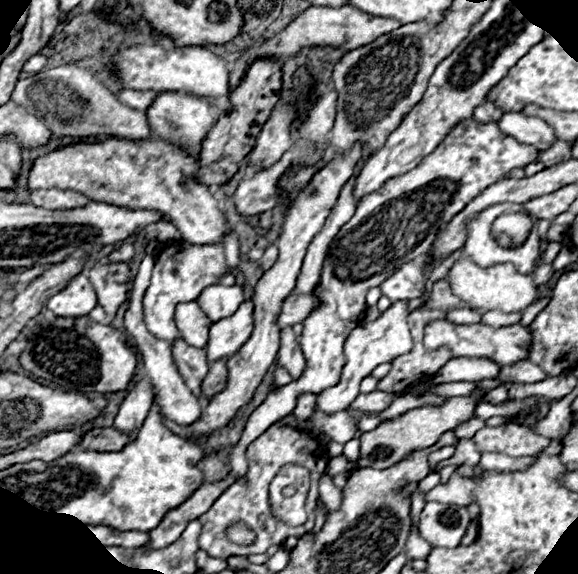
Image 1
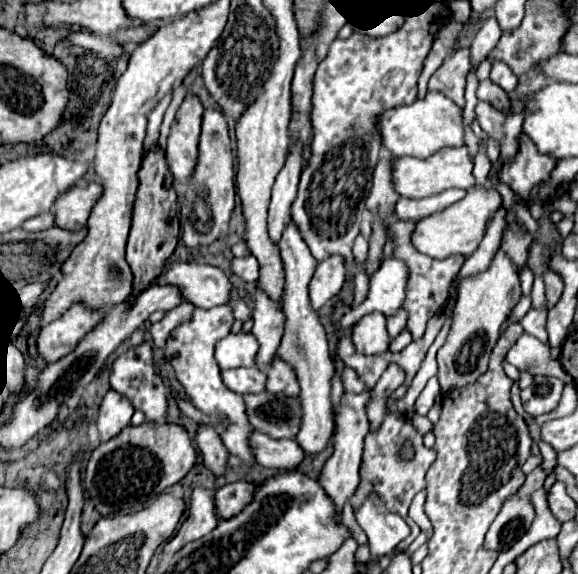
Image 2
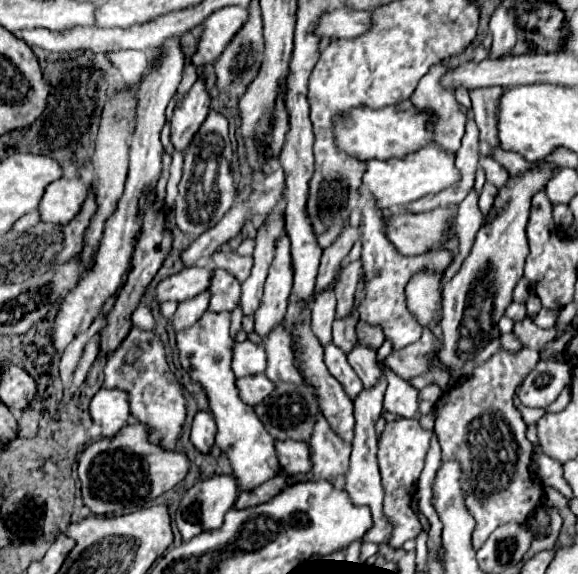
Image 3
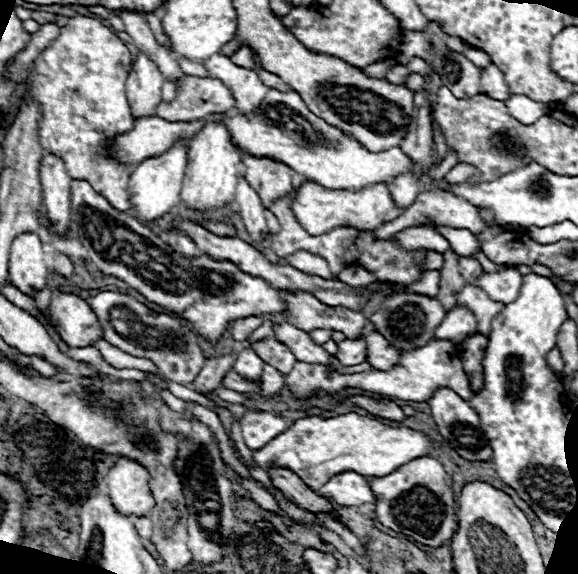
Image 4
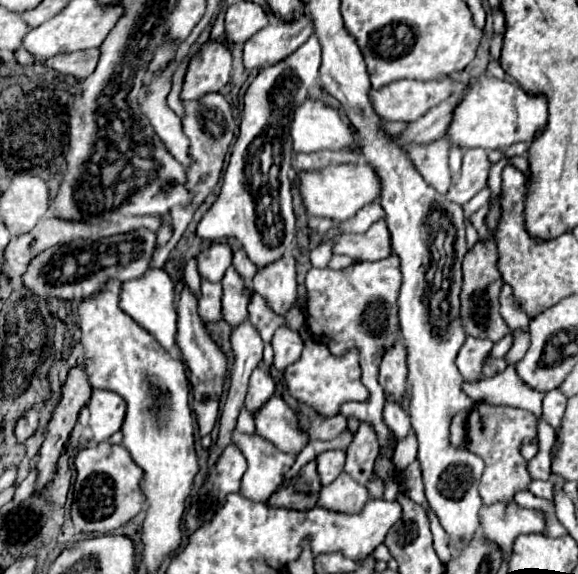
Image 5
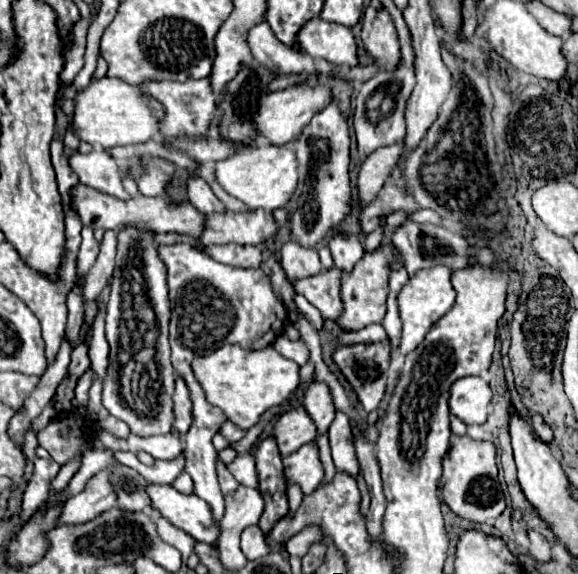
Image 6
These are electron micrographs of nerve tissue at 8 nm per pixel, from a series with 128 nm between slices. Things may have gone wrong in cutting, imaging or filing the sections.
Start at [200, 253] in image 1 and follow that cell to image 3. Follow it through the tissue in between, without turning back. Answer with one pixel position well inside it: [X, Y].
[205, 351]

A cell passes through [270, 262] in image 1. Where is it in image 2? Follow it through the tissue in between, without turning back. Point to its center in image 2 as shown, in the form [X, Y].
[247, 268]

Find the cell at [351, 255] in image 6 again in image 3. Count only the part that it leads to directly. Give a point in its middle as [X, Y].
[190, 282]

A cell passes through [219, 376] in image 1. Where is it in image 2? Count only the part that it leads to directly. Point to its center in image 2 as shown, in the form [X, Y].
[282, 379]

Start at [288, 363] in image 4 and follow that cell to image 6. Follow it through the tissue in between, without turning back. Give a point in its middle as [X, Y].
[323, 292]

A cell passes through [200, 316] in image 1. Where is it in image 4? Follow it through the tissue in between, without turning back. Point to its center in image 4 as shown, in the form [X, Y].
[383, 354]

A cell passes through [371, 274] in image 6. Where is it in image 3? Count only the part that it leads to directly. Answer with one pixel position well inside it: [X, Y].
[190, 312]

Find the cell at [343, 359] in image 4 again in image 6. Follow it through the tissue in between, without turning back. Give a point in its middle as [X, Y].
[317, 403]

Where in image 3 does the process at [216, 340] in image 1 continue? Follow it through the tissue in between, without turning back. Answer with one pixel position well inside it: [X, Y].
[278, 286]

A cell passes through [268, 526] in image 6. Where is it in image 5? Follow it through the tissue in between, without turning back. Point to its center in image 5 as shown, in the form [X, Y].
[303, 494]

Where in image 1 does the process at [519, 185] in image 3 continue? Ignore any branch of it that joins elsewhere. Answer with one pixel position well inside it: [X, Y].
[393, 441]

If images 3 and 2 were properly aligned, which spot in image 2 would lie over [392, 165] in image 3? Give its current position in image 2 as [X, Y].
[394, 162]

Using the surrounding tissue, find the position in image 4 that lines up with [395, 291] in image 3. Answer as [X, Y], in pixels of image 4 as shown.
[325, 186]

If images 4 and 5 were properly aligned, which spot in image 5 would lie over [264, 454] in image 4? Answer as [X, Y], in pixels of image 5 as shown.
[117, 323]

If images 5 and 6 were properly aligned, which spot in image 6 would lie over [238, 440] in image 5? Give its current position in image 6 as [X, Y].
[339, 431]

